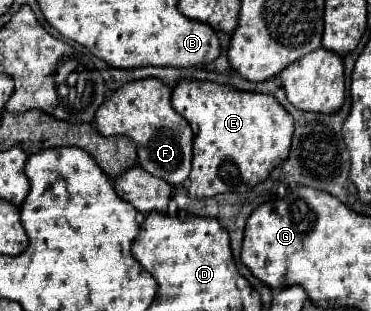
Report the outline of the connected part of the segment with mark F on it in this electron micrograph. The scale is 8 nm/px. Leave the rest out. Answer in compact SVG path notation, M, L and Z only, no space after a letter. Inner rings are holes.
M159 79L133 81L117 89L95 115L97 131L105 137L125 135L139 147L139 165L165 179L173 187L181 187L191 171L193 131L189 123L171 107L171 89Z

